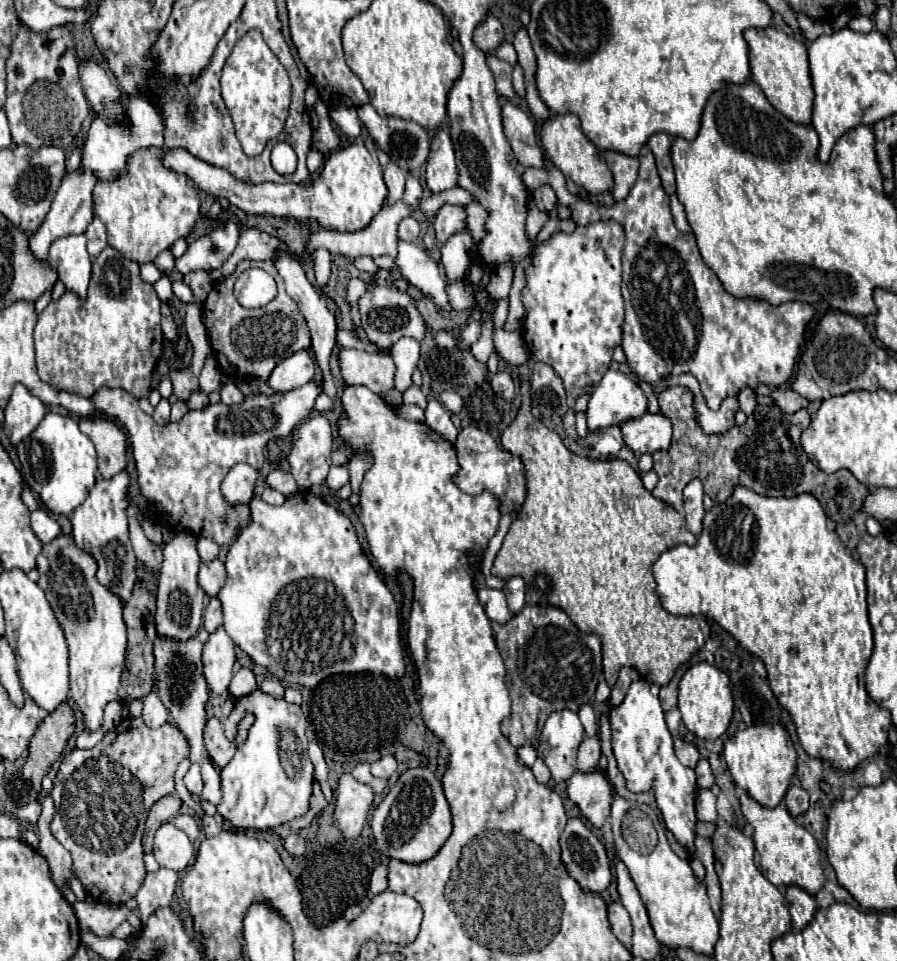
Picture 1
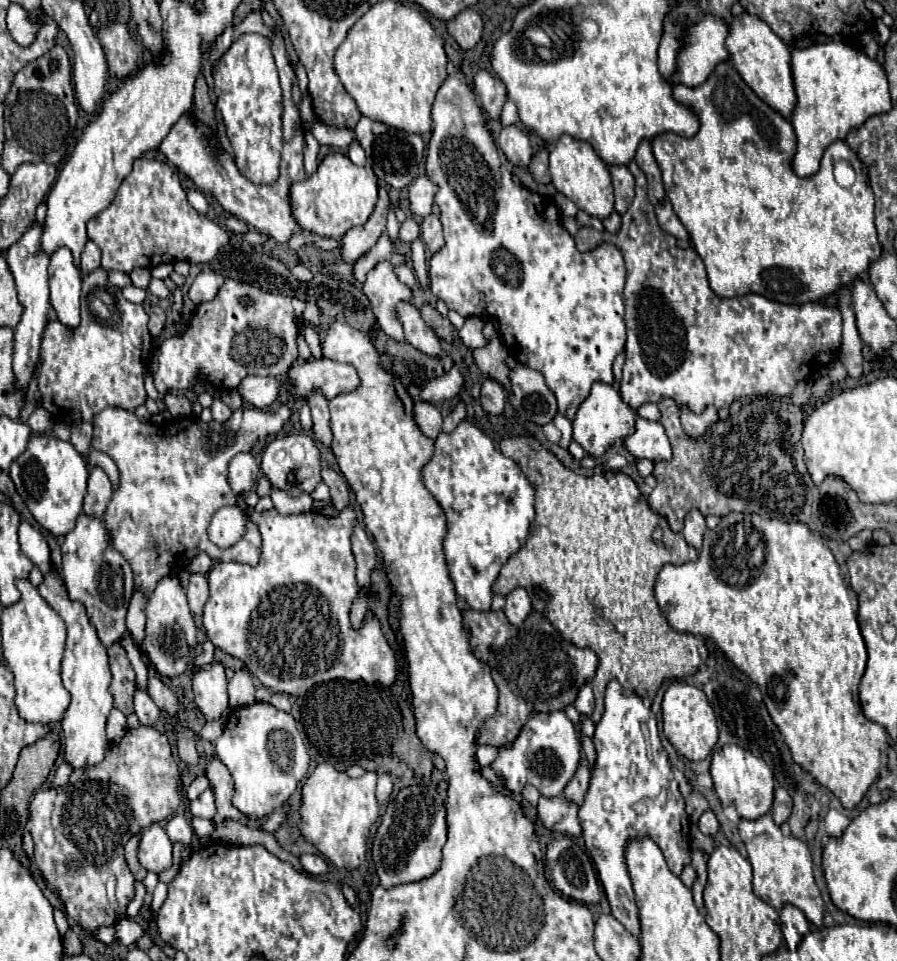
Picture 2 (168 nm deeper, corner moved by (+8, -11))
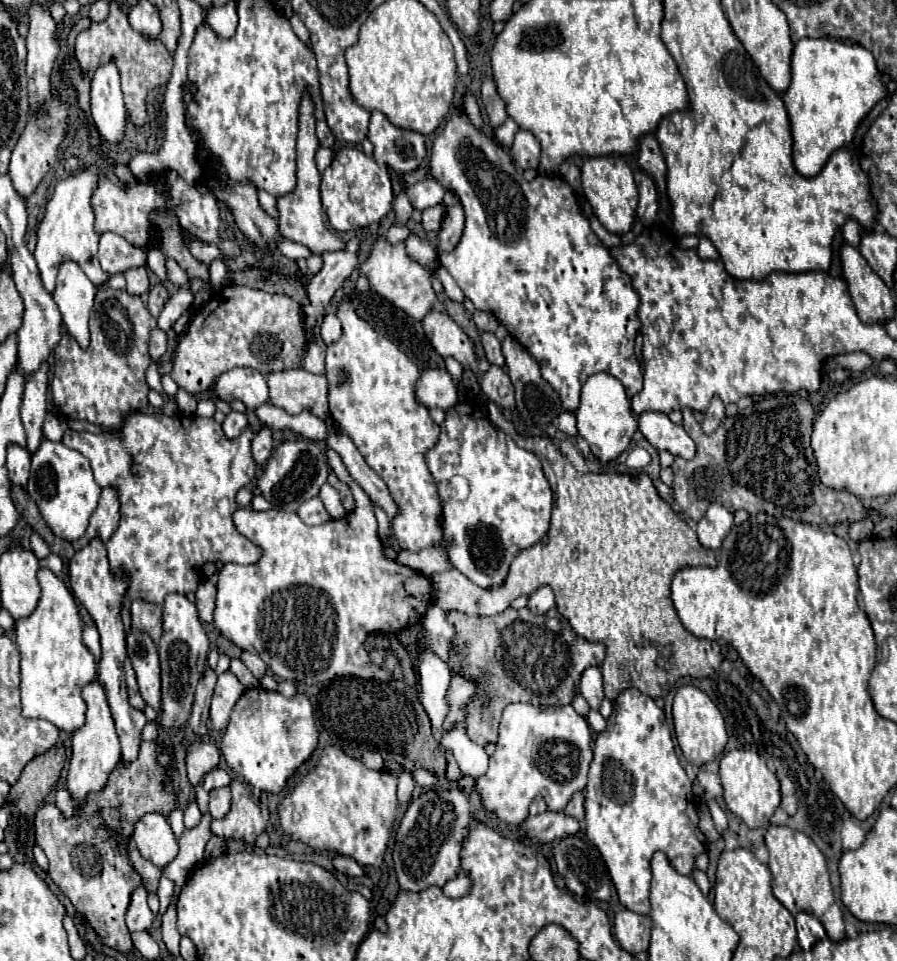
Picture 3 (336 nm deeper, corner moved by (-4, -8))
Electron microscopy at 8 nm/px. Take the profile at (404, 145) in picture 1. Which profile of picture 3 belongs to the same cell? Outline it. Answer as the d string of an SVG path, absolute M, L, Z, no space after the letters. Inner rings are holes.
M381 111L371 113L367 139L373 143L375 159L401 173L419 169L427 157L425 137L417 131L395 127Z

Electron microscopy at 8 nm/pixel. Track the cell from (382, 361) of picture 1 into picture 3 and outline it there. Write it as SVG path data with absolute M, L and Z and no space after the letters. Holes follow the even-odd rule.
M297 367L297 369L289 369L289 371L281 371L281 373L269 373L267 383L269 383L269 393L271 393L271 403L275 407L281 407L291 415L311 411L317 417L329 417L329 399L327 399L329 379L325 377L325 373L315 375L303 367Z

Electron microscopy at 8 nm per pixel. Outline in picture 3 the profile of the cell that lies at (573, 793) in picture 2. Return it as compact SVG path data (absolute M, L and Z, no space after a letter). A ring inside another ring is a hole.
M577 791L577 793L569 799L569 803L567 803L567 807L565 807L563 811L565 811L567 815L583 821L583 813L585 813L583 803L585 803L585 791Z

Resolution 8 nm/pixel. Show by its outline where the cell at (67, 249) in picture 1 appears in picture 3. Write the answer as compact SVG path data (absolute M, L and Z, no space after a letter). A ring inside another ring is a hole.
M65 261L57 273L57 287L53 299L61 311L67 333L79 341L81 347L89 345L89 315L97 287L81 271L75 261Z

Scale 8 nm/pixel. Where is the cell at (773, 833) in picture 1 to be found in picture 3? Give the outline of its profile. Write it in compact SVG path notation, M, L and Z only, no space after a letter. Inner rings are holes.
M771 825L765 833L765 845L769 849L769 869L773 875L773 895L795 915L799 911L813 913L825 927L829 939L843 939L845 925L843 913L835 905L833 889L829 883L829 871L825 863L825 855L813 843L813 839L801 831Z

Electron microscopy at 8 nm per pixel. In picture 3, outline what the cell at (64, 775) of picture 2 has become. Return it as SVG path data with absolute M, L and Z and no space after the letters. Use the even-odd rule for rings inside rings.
M67 787L57 789L57 799L55 799L55 803L57 803L57 807L61 809L61 813L63 813L65 817L73 815L73 811L75 811L75 799L73 799L73 795L71 795L71 791L69 791Z

